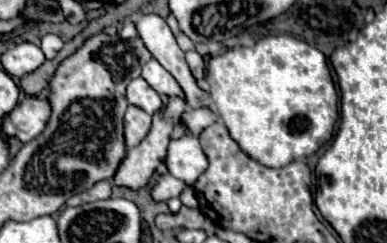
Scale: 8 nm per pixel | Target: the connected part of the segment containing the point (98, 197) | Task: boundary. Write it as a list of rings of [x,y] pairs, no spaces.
[[[100,181],[96,183],[92,189],[76,195],[76,197],[70,197],[66,201],[66,205],[70,207],[76,207],[76,205],[84,205],[84,203],[94,203],[94,201],[102,201],[102,199],[108,199],[112,195],[112,189],[110,189],[110,183],[108,181]]]

